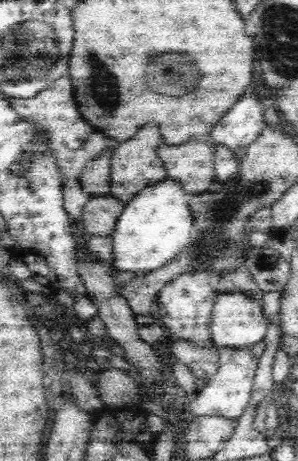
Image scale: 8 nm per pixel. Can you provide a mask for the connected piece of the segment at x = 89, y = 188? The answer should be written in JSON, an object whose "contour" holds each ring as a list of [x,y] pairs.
{"contour":[[[109,150],[85,166],[85,172],[78,179],[83,191],[93,196],[110,196],[111,158],[112,151]]]}

